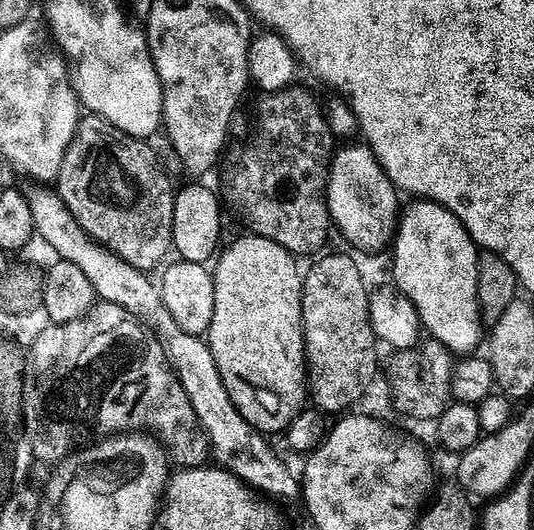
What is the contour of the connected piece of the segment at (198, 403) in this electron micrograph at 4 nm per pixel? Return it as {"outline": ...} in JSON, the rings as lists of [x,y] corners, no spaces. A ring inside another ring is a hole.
{"outline":[[[28,183],[30,185],[23,186],[22,192],[24,198],[30,203],[30,215],[34,218],[34,227],[36,228],[35,236],[41,237],[50,248],[56,252],[55,256],[61,261],[69,261],[74,263],[74,267],[79,267],[86,279],[90,279],[90,287],[94,287],[97,298],[100,301],[109,301],[130,311],[139,317],[144,323],[156,333],[167,354],[176,377],[182,383],[186,394],[190,397],[194,413],[196,413],[200,426],[208,436],[211,452],[213,453],[215,462],[233,473],[238,479],[242,479],[253,489],[261,491],[266,495],[276,497],[292,497],[301,492],[301,482],[298,480],[297,474],[294,475],[278,458],[272,454],[272,449],[267,445],[265,434],[260,433],[250,423],[246,423],[246,419],[242,419],[242,415],[234,407],[234,403],[230,399],[230,395],[226,395],[226,387],[222,383],[222,375],[218,375],[218,367],[214,363],[214,355],[210,355],[210,347],[207,340],[203,336],[195,337],[186,331],[182,331],[182,327],[178,327],[178,323],[174,323],[174,315],[170,315],[170,311],[166,311],[166,303],[160,294],[159,284],[154,280],[151,281],[149,274],[145,270],[134,267],[130,263],[126,263],[118,254],[111,253],[104,245],[99,243],[90,236],[86,230],[78,223],[78,219],[74,219],[74,215],[70,215],[70,207],[66,207],[66,203],[61,199],[60,194],[55,188],[49,187],[44,183]]]}

